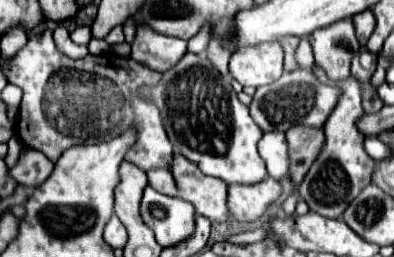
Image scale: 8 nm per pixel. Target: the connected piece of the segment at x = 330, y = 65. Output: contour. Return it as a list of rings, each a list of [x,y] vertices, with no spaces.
[[[352,17],[340,19],[330,27],[316,29],[308,39],[314,49],[316,65],[324,67],[332,81],[340,81],[350,75],[350,61],[360,51]]]

